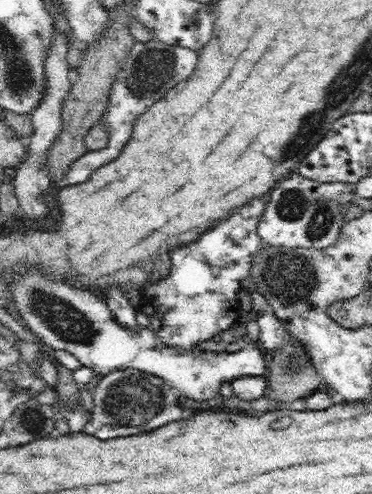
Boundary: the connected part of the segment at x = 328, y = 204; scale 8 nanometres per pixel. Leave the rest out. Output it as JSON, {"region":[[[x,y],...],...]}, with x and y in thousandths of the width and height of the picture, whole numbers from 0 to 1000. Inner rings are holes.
{"region":[[[801,346],[747,364],[715,399],[710,431],[694,447],[694,476],[737,500],[871,504],[906,488],[930,439],[917,419],[954,411],[952,374],[922,366],[871,370],[815,358]]]}

